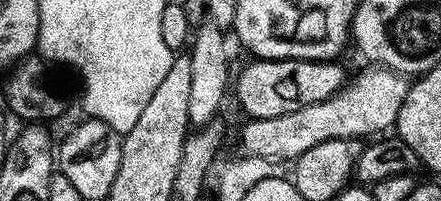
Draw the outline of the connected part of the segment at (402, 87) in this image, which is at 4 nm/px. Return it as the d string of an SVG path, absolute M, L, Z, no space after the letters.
M369 65L366 68L366 71L359 72L354 79L352 76L341 90L327 97L327 101L303 105L303 109L295 109L295 113L283 113L283 117L249 119L241 131L240 150L255 157L296 161L300 155L307 153L307 149L322 141L335 141L339 137L365 139L388 132L385 130L388 127L390 130L396 124L399 109L403 109L410 80L380 65Z

